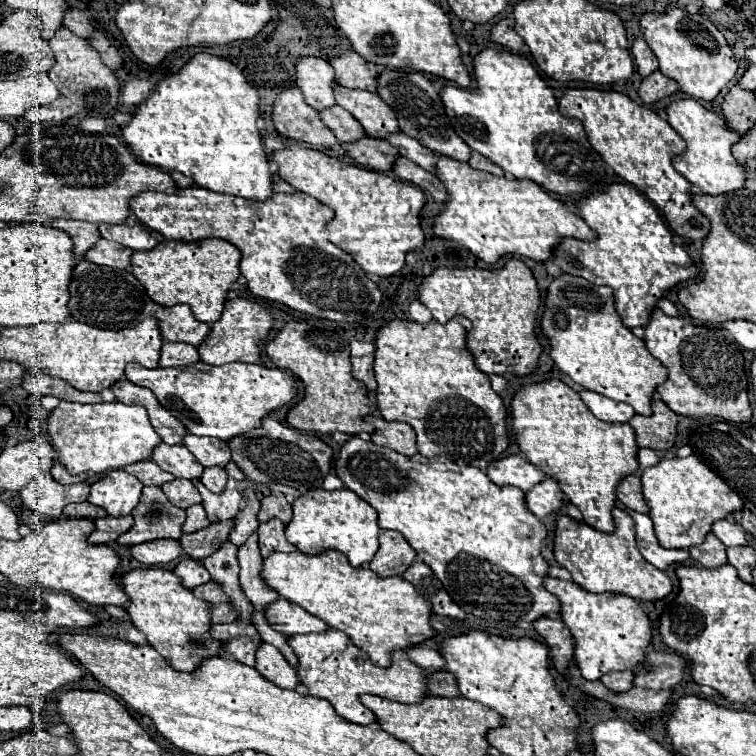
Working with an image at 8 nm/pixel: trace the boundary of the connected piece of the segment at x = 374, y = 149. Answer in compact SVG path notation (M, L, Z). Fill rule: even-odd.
M360 138L354 142L340 142L344 154L348 154L352 160L358 164L372 168L372 170L390 170L394 156L398 150L390 146L386 140L376 140L376 138Z

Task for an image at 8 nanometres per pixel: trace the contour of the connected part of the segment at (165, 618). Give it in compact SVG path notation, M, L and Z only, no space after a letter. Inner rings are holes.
M136 568L120 578L130 602L126 612L136 630L140 630L148 644L180 672L192 672L204 658L220 652L220 642L210 638L210 612L208 604L194 598L194 594L180 584L180 578L166 568Z

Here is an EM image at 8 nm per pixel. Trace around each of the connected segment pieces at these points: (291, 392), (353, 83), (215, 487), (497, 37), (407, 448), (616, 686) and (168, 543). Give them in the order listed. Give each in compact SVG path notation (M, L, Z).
M130 364L126 366L126 378L138 386L146 386L150 388L158 402L172 412L184 426L188 432L196 434L196 436L214 436L220 440L230 440L236 434L244 434L246 430L258 428L260 420L274 408L284 406L286 402L290 402L296 396L296 380L292 378L292 374L278 370L278 368L266 368L262 364L224 364L224 366L188 366L186 370L178 370L178 368L144 368L138 364Z
M354 50L340 56L332 56L330 64L336 72L336 82L340 86L364 88L368 92L376 92L376 76L380 72L378 66L372 62L366 62Z
M210 466L210 468L204 468L204 474L202 474L202 484L212 490L212 492L222 492L224 486L226 486L226 472L224 468L218 468L218 466Z
M502 18L498 24L494 24L490 30L490 38L514 52L518 52L524 44L524 40L514 32L514 18Z
M392 422L392 428L372 432L372 442L386 446L404 456L416 454L416 434L406 422Z
M620 670L620 672L604 674L600 680L606 688L610 688L614 692L624 692L624 690L632 688L632 678L634 678L634 674L630 670Z
M150 540L150 542L142 542L138 546L130 548L132 556L146 564L146 566L158 566L158 564L168 564L172 560L176 560L178 556L182 556L182 548L178 544L178 540Z

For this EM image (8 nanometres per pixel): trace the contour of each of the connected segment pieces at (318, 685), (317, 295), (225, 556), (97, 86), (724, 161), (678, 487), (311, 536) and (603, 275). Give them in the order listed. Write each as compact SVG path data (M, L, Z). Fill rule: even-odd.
M332 628L316 634L290 636L288 644L298 658L296 674L300 682L308 688L308 692L312 696L328 700L344 720L350 720L354 724L372 724L376 720L374 714L358 702L358 694L374 694L386 700L398 700L406 704L414 704L422 696L426 696L426 676L416 664L406 658L404 650L396 650L392 654L390 666L378 668L366 658L362 650L358 650L348 640L346 634Z
M188 186L178 188L174 194L142 192L138 194L138 198L130 200L130 210L144 226L160 232L168 240L192 242L202 238L222 238L238 246L238 250L242 252L240 272L248 280L248 288L254 296L268 298L286 304L298 312L336 322L356 322L364 314L376 312L382 302L382 292L370 278L366 278L366 272L360 270L350 254L330 242L326 234L326 222L332 220L334 212L326 204L320 204L316 198L304 192L274 192L274 198L270 198L270 202L246 202L246 198L234 198L200 186Z
M226 540L218 552L214 552L212 556L208 556L204 560L206 570L210 572L212 580L218 582L222 586L222 590L226 590L226 596L230 598L230 604L234 604L234 610L238 610L238 620L250 622L252 624L252 606L250 602L246 602L246 594L242 594L240 582L238 582L238 558L236 558L236 546Z
M58 28L54 38L48 40L56 64L50 68L50 80L58 86L60 96L48 104L30 108L24 118L30 122L48 122L48 120L64 120L72 116L100 116L108 118L116 112L118 106L118 78L114 72L100 60L98 52L88 44L88 40L72 34L68 28Z
M680 98L666 106L666 116L668 116L668 124L686 142L686 150L682 154L676 154L676 158L672 160L672 166L684 178L688 178L692 184L698 184L702 194L712 194L712 196L732 192L744 186L746 168L738 164L730 152L730 146L738 142L740 136L732 130L726 130L724 118L718 112L706 110L694 98Z
M696 456L662 458L660 464L642 472L642 494L648 504L648 516L654 522L654 534L664 548L690 548L704 542L712 522L742 508L740 496L728 488Z
M316 488L306 496L296 498L292 508L294 518L286 526L286 538L300 552L318 554L322 550L338 550L346 554L352 566L366 566L374 558L378 550L378 532L380 532L376 522L376 510L348 488L334 492Z
M614 182L606 192L582 196L576 206L586 224L596 232L596 238L590 242L562 238L558 246L554 246L550 260L566 274L610 286L616 296L616 312L624 326L644 326L650 312L656 308L656 300L664 296L664 292L696 276L696 268L684 248L674 248L672 232L664 224L660 212L634 186Z

